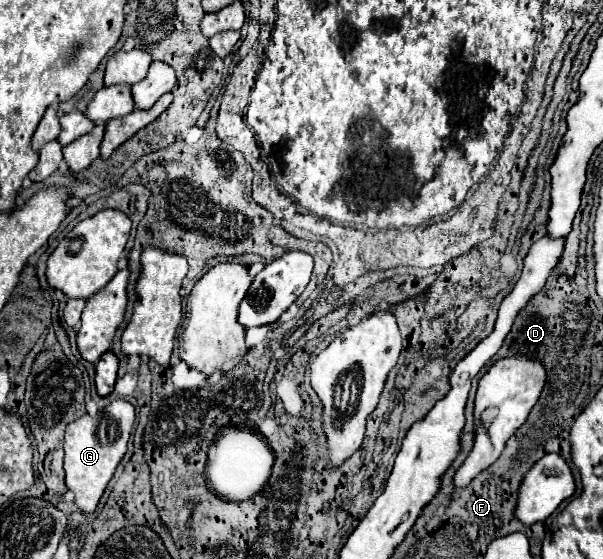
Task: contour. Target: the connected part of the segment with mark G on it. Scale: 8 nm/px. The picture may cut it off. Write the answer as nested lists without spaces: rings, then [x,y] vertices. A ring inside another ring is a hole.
[[[114,400],[98,416],[82,416],[66,426],[66,442],[64,442],[64,470],[66,470],[66,486],[74,492],[76,506],[90,514],[96,510],[110,478],[116,472],[122,456],[126,454],[130,432],[136,420],[136,410],[128,400]]]

